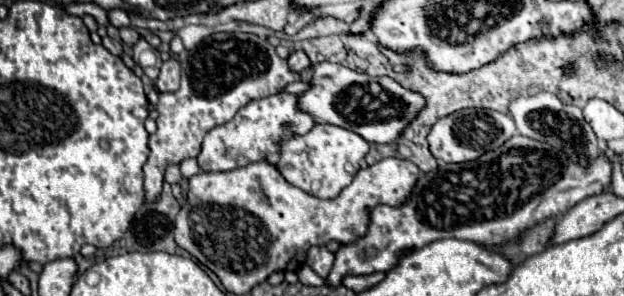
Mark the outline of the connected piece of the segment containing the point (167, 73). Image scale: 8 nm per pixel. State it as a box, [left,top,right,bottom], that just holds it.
[155,58,181,92]

